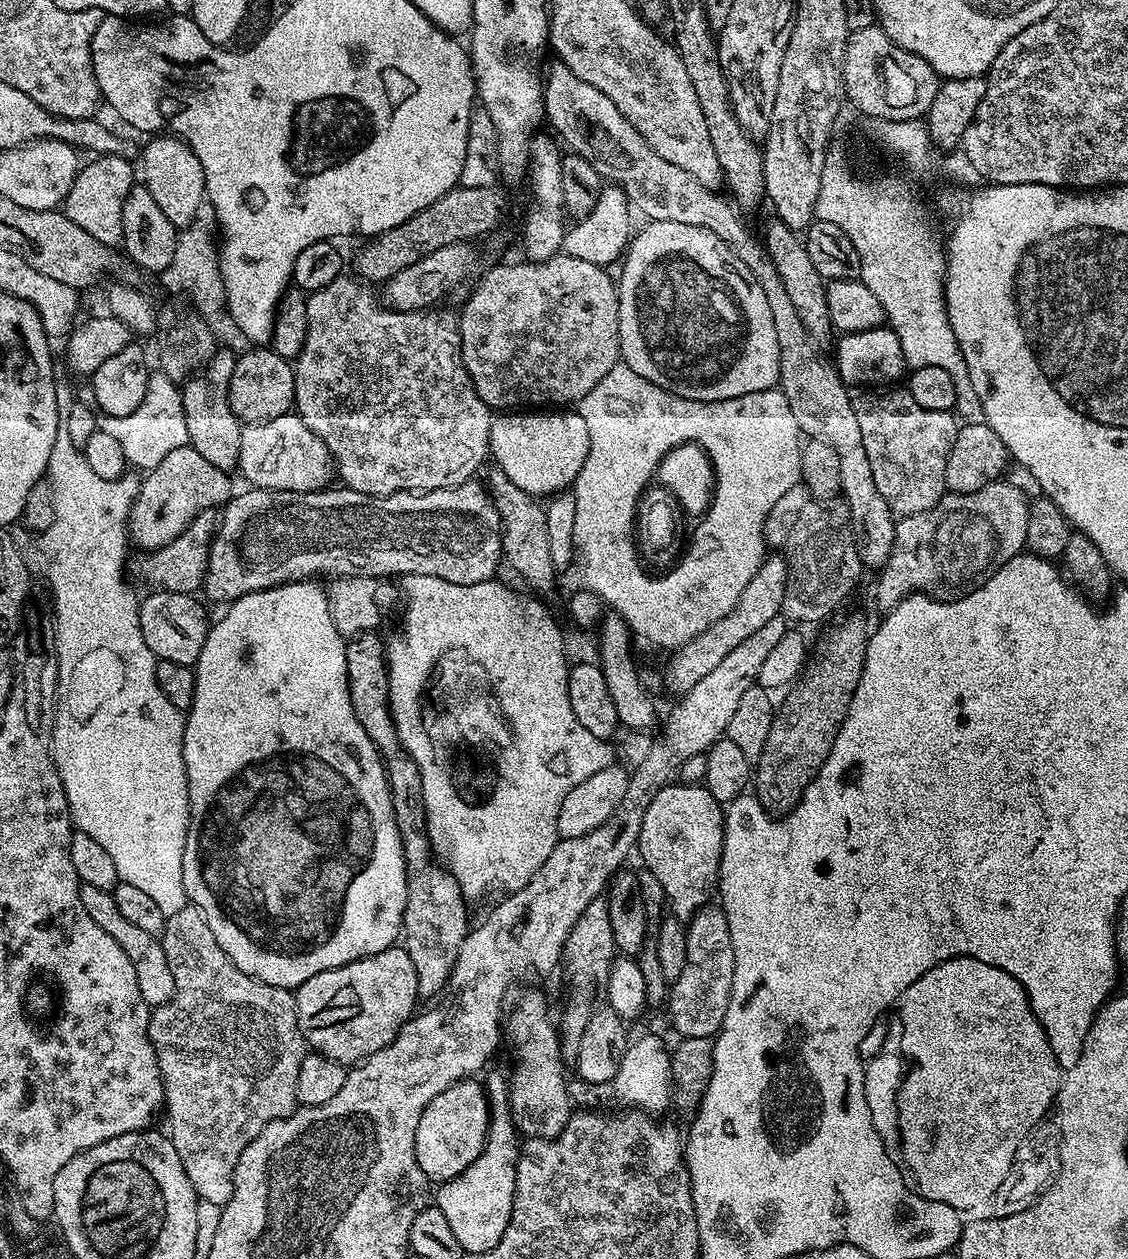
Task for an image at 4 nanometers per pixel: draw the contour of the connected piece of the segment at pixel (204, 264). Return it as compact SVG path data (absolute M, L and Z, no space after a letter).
M194 222L188 227L179 229L174 244L174 257L171 258L171 266L165 269L162 278L174 284L188 297L191 307L203 318L206 326L210 328L217 345L228 348L234 353L247 351L250 341L246 338L238 322L229 314L225 302L224 283L222 282L218 252L216 244L212 242L210 232L206 225Z

